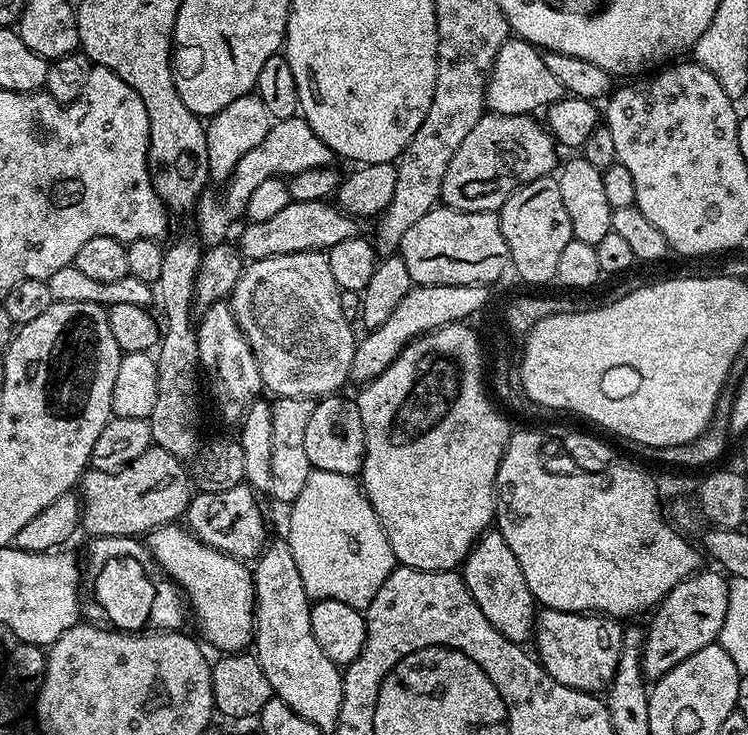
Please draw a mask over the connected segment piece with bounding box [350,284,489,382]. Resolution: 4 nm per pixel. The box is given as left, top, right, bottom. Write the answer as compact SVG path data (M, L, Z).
M426 284L423 286L413 286L398 302L390 318L382 322L382 326L371 329L368 336L359 337L356 349L354 350L354 360L352 362L351 379L353 381L367 382L378 378L386 366L390 366L397 358L398 354L408 345L411 340L418 336L425 336L427 332L432 332L444 324L454 324L467 321L468 316L475 312L480 312L488 304L489 289L483 284Z

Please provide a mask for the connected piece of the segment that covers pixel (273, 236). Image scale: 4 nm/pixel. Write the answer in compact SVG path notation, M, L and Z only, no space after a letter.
M327 199L290 202L272 218L266 218L264 222L253 220L245 225L240 232L240 244L238 243L238 251L245 261L270 258L274 254L327 250L338 242L346 242L346 238L357 235L358 232L357 221Z

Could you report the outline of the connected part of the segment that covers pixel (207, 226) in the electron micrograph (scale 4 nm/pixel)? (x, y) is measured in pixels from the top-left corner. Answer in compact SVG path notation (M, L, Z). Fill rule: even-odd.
M297 114L285 120L275 121L271 130L266 134L266 138L262 138L262 142L254 146L254 150L242 154L242 160L238 162L232 175L227 177L228 208L222 201L215 200L211 194L200 197L194 209L196 228L201 236L199 239L208 246L225 243L227 236L224 235L227 234L228 227L232 224L232 216L238 215L239 212L241 215L247 209L250 194L254 194L254 190L262 186L262 182L275 176L287 178L311 168L327 168L333 163L332 160L334 160L334 154L330 146L326 146L326 142L322 142L322 138L318 138L318 134L310 130L303 115Z

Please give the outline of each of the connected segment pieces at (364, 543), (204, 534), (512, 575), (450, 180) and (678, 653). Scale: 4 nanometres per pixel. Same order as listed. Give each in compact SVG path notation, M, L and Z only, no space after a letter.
M314 470L306 478L306 486L302 486L302 494L298 494L298 498L291 501L290 508L292 508L292 513L288 516L286 539L290 546L290 554L294 554L294 563L298 565L298 575L302 578L302 586L306 586L308 599L313 602L318 600L346 602L346 606L367 610L370 602L374 602L374 594L378 594L378 590L382 590L382 582L386 582L386 578L390 578L393 568L397 567L397 562L394 550L386 538L386 530L382 530L382 522L378 522L378 514L374 514L374 506L370 506L370 502L365 498L363 487L353 477Z
M247 483L234 486L234 490L197 491L188 503L186 527L203 544L230 554L235 560L255 561L270 540L268 524L264 521L259 499L261 500L261 497L256 489L248 487Z
M489 530L476 541L464 560L462 575L474 602L490 618L490 626L521 646L533 639L538 615L536 598L530 594L530 586L526 586L526 574L522 574L514 550L506 546L506 538L499 530Z
M485 114L474 125L474 130L466 134L462 146L458 146L454 158L450 158L450 166L446 166L446 178L442 178L440 200L443 207L454 208L458 212L495 212L524 184L534 182L538 178L549 175L557 167L556 152L558 145L552 139L551 132L543 123L540 124L531 115L498 116Z
M697 570L680 580L678 586L674 586L674 590L670 590L670 594L666 594L651 613L652 621L646 624L640 659L645 681L660 680L670 670L674 670L678 662L702 650L702 646L719 641L722 622L726 622L728 580L719 571L704 571Z

